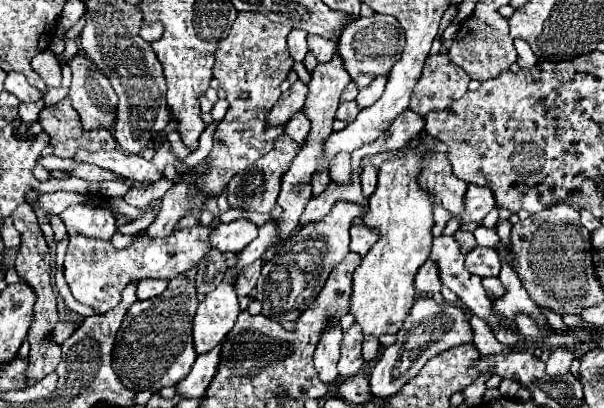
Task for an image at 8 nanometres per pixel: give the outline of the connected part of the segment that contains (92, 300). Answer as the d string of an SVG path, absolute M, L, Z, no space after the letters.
M196 224L194 228L178 228L166 238L150 238L146 230L138 232L138 240L134 240L128 248L118 250L110 242L94 240L82 234L76 234L70 238L66 260L64 260L64 276L72 290L72 296L86 306L96 308L98 312L108 312L120 302L122 290L130 282L140 282L144 278L154 280L172 280L178 274L194 268L204 254L210 252L208 236L212 234L214 224L202 226Z

